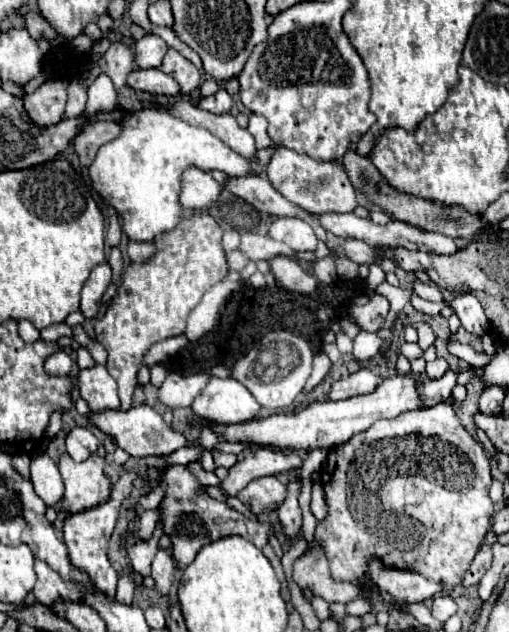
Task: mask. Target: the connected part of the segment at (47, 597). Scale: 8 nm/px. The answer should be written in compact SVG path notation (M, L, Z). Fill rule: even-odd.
M36 562L36 586L34 586L34 596L40 604L50 606L54 600L64 598L64 600L80 600L82 588L72 582L64 582L58 572L52 572L52 568L46 562Z

